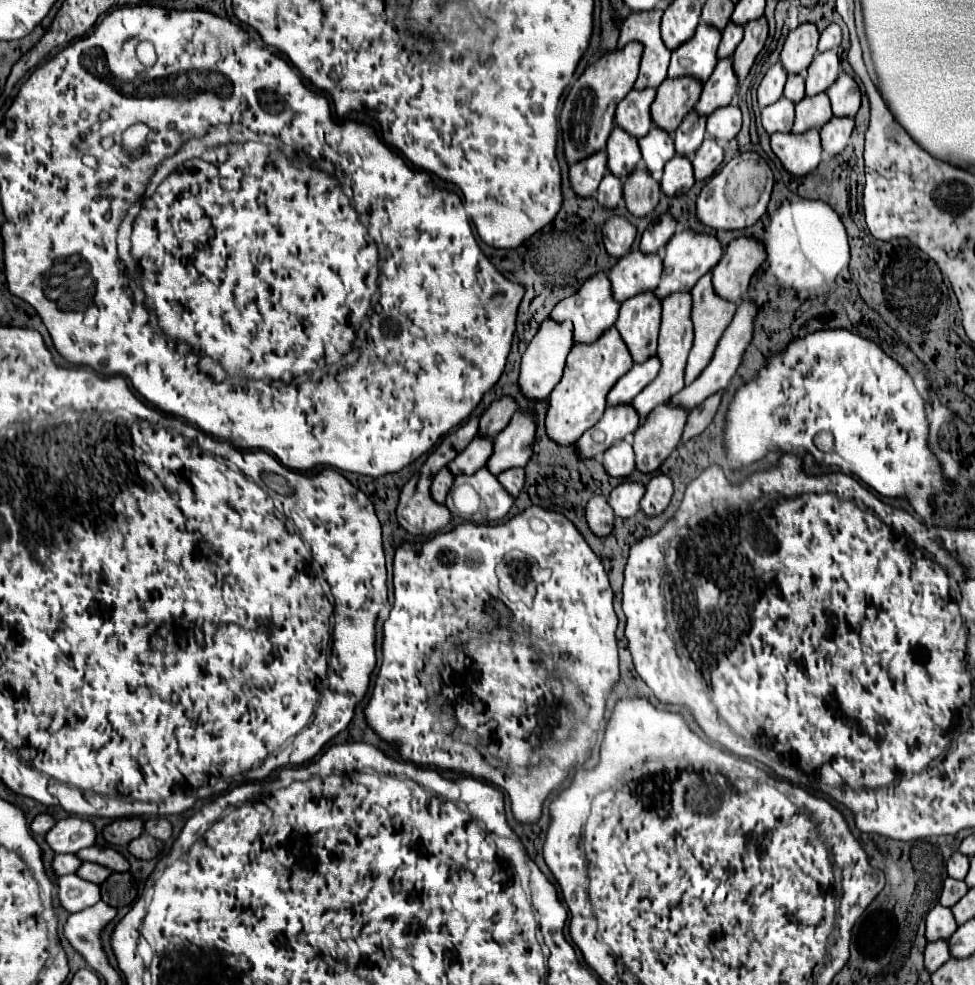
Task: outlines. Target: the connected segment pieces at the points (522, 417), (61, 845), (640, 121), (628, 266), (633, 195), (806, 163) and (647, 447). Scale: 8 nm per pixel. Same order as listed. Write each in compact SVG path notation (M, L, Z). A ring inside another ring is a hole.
M518 411L506 429L502 429L494 437L494 453L486 461L486 469L498 477L506 469L524 467L532 455L532 443L534 443L534 429L536 421L534 415L528 411Z
M66 817L46 833L46 843L54 853L78 853L80 849L94 845L94 841L96 831L92 823L80 817Z
M656 89L630 91L624 97L624 101L618 103L618 109L614 115L616 127L624 129L626 133L630 133L636 139L644 137L652 127L650 105L654 101L654 93L656 93Z
M632 251L608 271L610 285L614 291L614 299L618 303L636 297L638 293L646 293L658 287L662 275L662 257L660 253L642 255L640 251Z
M638 167L626 181L624 181L624 201L628 213L634 217L646 217L652 213L660 199L658 181L652 179L646 169Z
M810 129L802 135L774 133L770 137L770 147L784 169L796 179L812 173L822 159L820 133L816 129Z
M668 403L658 405L634 433L634 453L636 469L642 473L656 471L664 459L678 447L682 437L682 427L686 425L688 411L670 407ZM636 443L642 449L636 449Z

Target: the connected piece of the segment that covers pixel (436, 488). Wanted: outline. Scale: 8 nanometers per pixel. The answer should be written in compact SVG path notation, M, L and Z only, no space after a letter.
M446 467L440 469L440 473L434 477L434 481L432 481L432 485L430 485L430 493L432 493L434 501L444 503L448 491L450 491L450 487L452 487L452 483L454 483L454 477L450 475L450 471L448 471Z

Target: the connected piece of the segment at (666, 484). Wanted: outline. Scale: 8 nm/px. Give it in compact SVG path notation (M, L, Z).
M666 475L652 477L650 483L646 485L646 493L640 501L640 509L644 511L646 517L656 517L666 511L668 503L672 497L672 481Z

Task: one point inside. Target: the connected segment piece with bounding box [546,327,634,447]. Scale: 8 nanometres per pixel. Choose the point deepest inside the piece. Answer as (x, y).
(577, 403)

